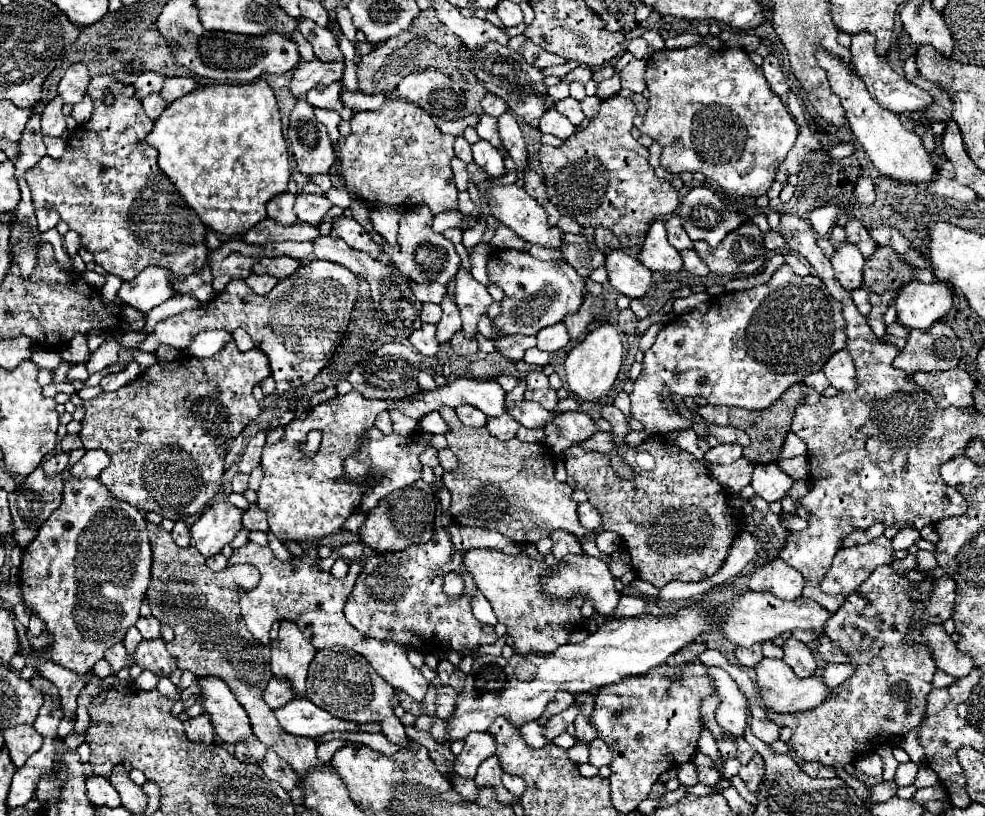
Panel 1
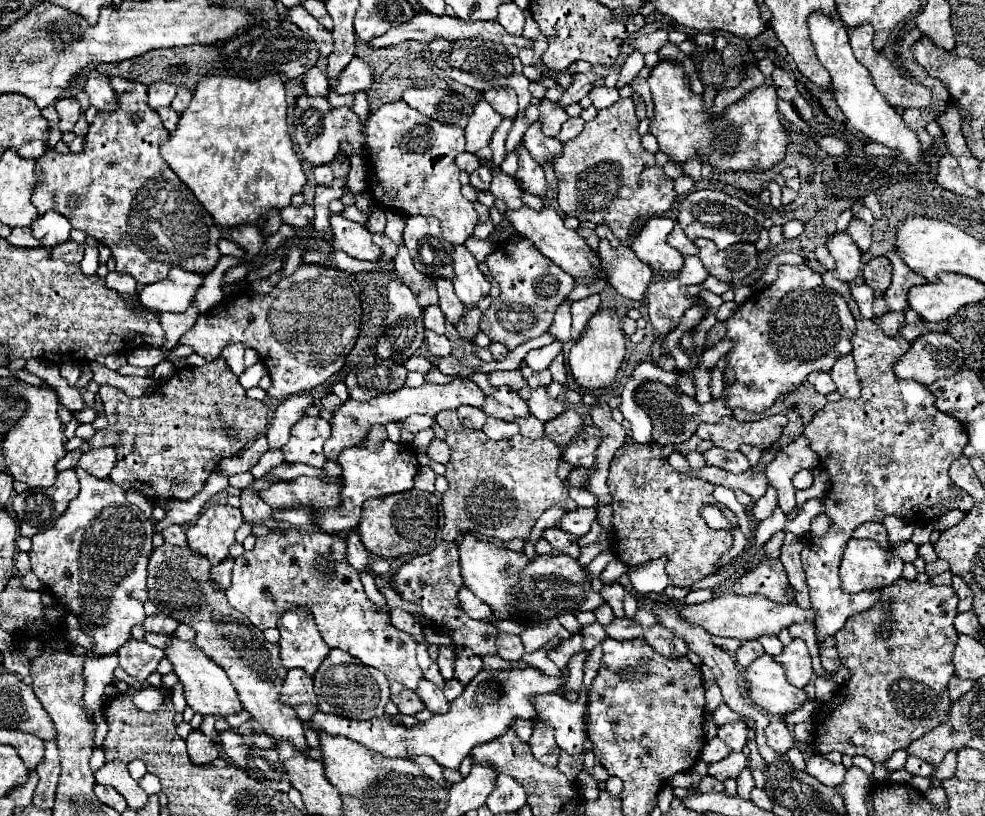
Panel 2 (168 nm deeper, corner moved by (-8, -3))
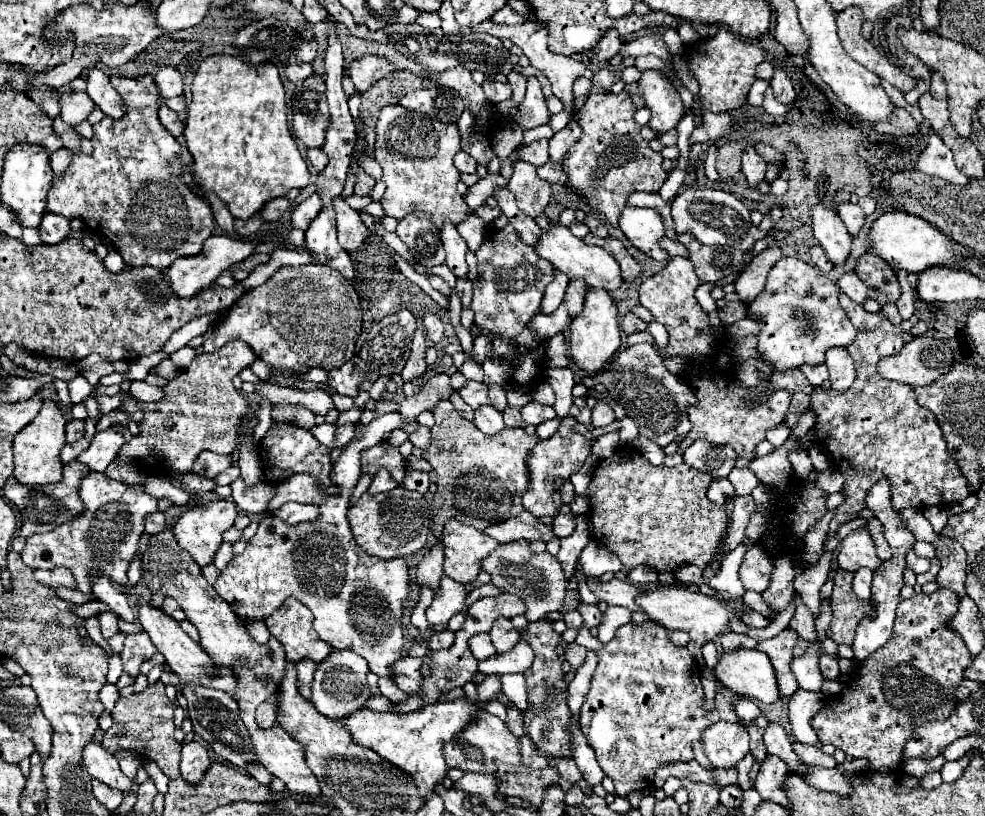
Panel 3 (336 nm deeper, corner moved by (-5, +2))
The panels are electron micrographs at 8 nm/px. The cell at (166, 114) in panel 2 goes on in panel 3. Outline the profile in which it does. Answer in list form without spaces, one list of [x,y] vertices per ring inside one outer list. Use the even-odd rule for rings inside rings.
[[[165,104],[159,108],[159,120],[161,120],[161,124],[171,132],[171,136],[181,136],[181,132],[183,132],[183,122],[179,120],[179,116],[177,116],[177,112],[173,112],[171,108],[167,108]]]

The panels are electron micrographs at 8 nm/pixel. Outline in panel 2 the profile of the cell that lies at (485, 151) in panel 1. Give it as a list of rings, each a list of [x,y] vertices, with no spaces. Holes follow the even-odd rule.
[[[500,167],[492,169],[492,175],[494,175],[494,179],[492,179],[490,191],[494,193],[494,197],[500,199],[500,201],[504,201],[508,209],[514,209],[516,211],[516,209],[524,207],[524,201],[520,199],[522,191],[520,191],[516,179],[512,179],[510,175],[506,175]]]

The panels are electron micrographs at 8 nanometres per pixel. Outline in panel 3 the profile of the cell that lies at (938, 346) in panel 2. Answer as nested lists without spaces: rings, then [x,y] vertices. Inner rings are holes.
[[[917,336],[907,342],[899,354],[881,358],[877,372],[887,380],[905,382],[911,386],[925,386],[949,372],[953,366],[951,348],[937,338]]]

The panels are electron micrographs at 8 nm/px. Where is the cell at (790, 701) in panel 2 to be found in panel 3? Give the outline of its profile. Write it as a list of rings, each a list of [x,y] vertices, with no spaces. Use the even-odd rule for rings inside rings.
[[[759,650],[725,652],[715,668],[717,678],[735,694],[775,704],[781,694],[769,656]]]

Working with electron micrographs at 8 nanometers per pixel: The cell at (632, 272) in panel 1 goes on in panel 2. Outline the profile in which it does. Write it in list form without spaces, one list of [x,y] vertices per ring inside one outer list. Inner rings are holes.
[[[606,239],[598,245],[598,255],[604,263],[608,283],[622,295],[632,301],[642,301],[646,287],[652,279],[652,269],[642,263],[628,245],[614,249]]]

